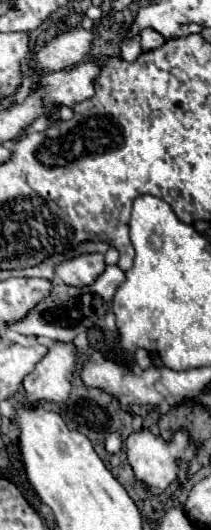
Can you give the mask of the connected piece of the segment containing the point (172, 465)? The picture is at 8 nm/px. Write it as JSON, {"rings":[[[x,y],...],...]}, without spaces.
{"rings":[[[143,427],[141,431],[131,433],[125,439],[125,447],[127,447],[127,463],[131,465],[135,477],[139,481],[143,481],[153,495],[161,495],[177,479],[177,471],[179,471],[177,461],[181,459],[183,451],[189,447],[195,447],[195,445],[193,445],[187,429],[175,431],[173,437],[169,441],[165,441],[161,435],[155,435],[151,429]]]}

